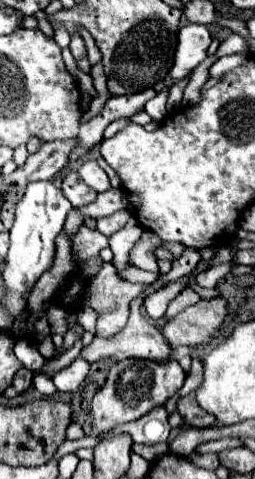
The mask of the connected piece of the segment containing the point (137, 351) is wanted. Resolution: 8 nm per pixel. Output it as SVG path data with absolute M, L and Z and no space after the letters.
M139 294L130 302L131 316L127 326L115 334L113 338L93 338L93 342L85 348L81 348L81 358L87 362L97 362L101 358L113 358L113 360L123 360L123 358L147 358L147 360L167 360L171 354L171 346L165 342L165 338L161 336L161 332L141 314L141 306L143 305L144 296Z

